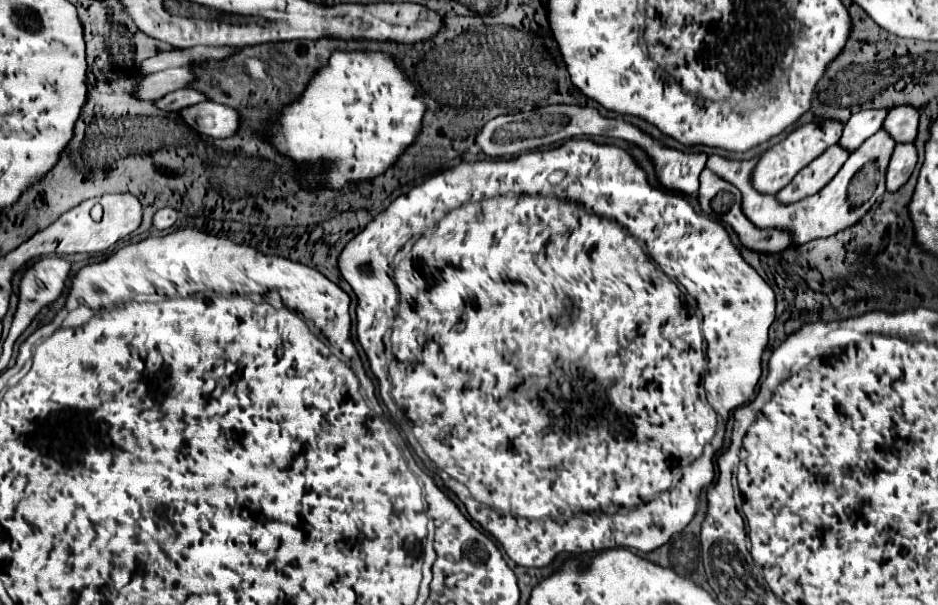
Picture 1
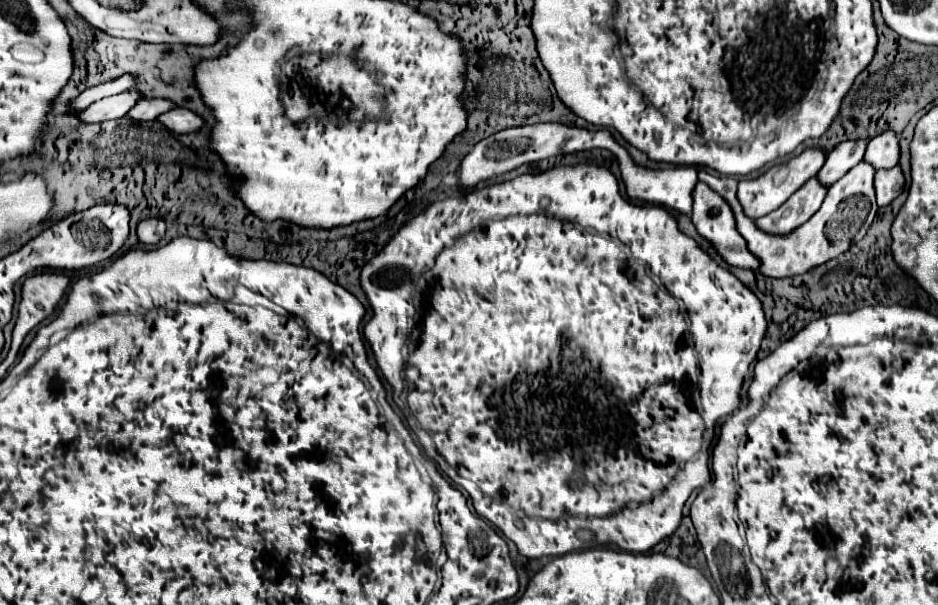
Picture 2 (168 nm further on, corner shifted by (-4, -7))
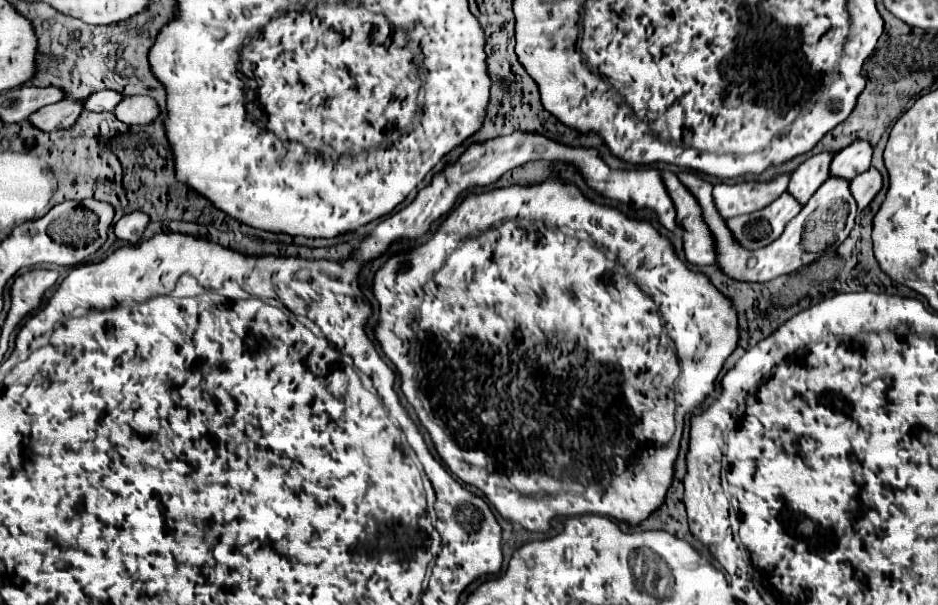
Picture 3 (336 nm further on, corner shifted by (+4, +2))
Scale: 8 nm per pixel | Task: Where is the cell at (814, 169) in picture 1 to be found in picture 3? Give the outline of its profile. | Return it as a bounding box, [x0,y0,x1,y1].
[727,191,803,249]

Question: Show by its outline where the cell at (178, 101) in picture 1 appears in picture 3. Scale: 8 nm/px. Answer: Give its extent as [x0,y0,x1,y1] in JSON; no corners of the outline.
[85,91,125,111]

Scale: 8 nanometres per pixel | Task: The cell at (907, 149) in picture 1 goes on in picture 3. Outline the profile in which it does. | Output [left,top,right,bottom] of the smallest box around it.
[851,167,883,209]

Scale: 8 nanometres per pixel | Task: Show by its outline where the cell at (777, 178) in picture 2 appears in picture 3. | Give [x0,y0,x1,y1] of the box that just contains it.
[713,173,789,219]

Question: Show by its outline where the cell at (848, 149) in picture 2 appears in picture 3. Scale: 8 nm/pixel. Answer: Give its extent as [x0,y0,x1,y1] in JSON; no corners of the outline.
[787,151,835,205]

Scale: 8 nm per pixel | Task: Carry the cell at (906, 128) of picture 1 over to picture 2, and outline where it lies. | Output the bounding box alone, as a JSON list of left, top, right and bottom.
[863,134,899,170]

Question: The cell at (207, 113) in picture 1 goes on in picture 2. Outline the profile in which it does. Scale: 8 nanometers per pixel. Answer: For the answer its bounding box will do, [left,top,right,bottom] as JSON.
[157,108,203,134]

